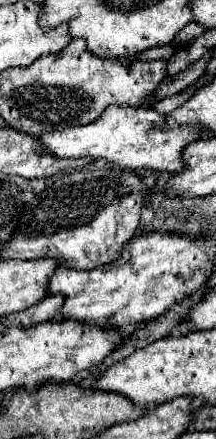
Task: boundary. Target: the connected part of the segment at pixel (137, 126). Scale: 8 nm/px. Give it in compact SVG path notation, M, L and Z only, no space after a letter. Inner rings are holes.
M108 107L100 119L78 125L78 127L66 127L62 131L50 131L38 135L38 141L42 141L42 147L50 151L52 155L60 159L80 159L80 157L92 157L102 159L106 163L114 163L118 167L130 167L130 169L154 169L154 171L166 171L166 173L178 173L182 171L182 149L196 141L200 133L194 127L172 127L162 129L164 115L156 113L154 109L144 107Z

